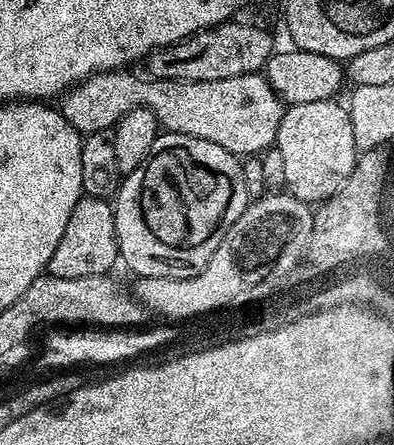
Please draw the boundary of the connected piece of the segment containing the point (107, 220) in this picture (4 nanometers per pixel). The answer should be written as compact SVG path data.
M82 196L73 207L73 215L69 215L69 224L61 235L61 243L57 243L57 251L53 251L53 259L49 259L46 272L57 279L85 279L101 277L112 272L115 261L120 260L117 231L115 230L115 210L110 200L102 201L96 197Z

